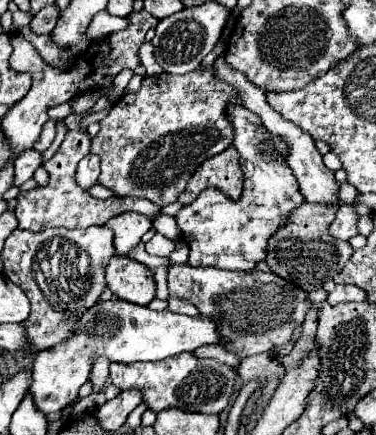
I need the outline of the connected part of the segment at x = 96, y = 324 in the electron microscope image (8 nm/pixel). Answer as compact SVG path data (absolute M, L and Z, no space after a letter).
M98 300L94 308L74 322L74 336L58 346L42 350L32 366L30 394L34 404L44 414L60 412L78 398L80 386L88 380L92 364L98 356L108 356L112 362L130 364L138 360L164 360L180 352L194 352L204 344L218 344L220 336L214 322L204 316L190 318L170 310L154 312L148 306L130 304L126 300Z

